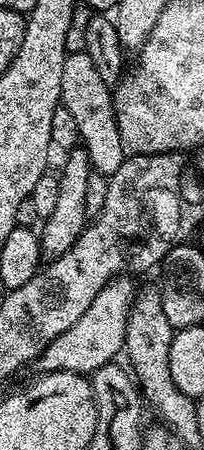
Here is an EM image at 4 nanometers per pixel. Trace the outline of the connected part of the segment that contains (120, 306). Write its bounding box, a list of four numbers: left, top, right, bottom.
[37,275,137,375]

